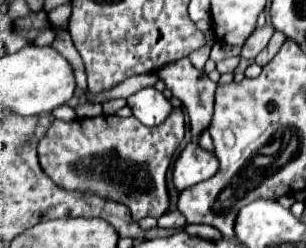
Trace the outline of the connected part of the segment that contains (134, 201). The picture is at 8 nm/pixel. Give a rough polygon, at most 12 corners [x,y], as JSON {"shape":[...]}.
{"shape":[[183,111],[55,119],[39,141],[55,185],[129,207],[169,207]]}

